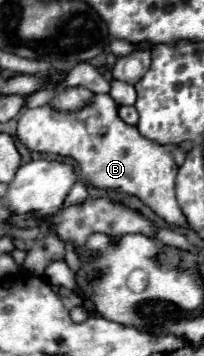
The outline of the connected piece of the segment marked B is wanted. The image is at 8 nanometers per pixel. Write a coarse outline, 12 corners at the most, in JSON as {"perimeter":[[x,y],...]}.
{"perimeter":[[96,94],[80,112],[20,116],[32,152],[76,160],[84,184],[138,196],[188,228],[164,146]]}

